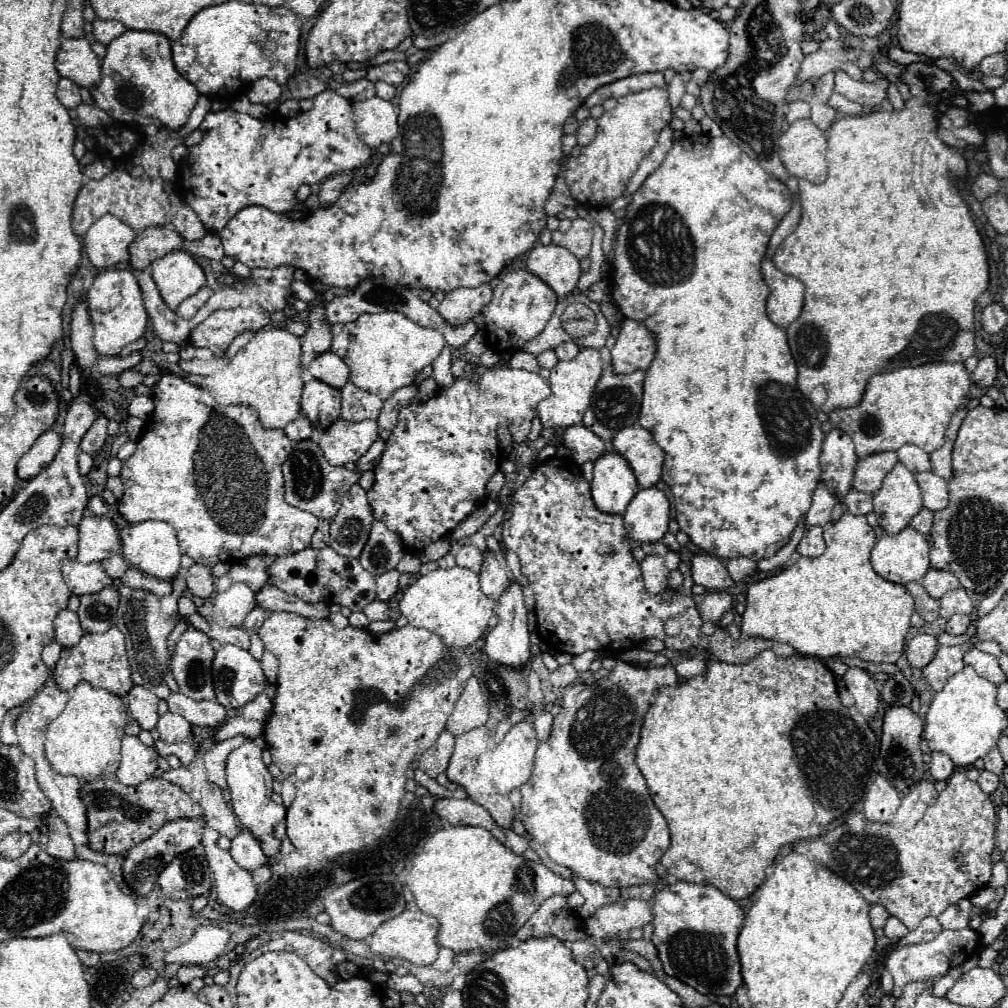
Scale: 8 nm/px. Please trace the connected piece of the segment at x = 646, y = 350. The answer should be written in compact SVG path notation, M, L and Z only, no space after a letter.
M626 319L620 333L618 333L616 345L612 349L612 367L614 367L614 371L616 373L632 373L636 369L646 371L648 365L652 363L652 359L654 359L654 337L652 337L652 333L646 329L646 325L642 321Z

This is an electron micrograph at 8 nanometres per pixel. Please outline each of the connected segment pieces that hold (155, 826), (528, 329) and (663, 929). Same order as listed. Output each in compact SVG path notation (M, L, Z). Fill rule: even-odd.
M116 775L88 779L80 787L80 799L84 799L84 805L88 807L88 845L96 851L116 855L126 855L132 845L148 839L148 835L154 835L164 823L172 819L202 817L202 807L192 801L186 791L162 777L150 777L134 787L122 785Z
M516 269L500 277L500 283L494 283L494 297L482 309L488 329L488 343L498 351L510 351L508 347L522 349L526 341L534 339L548 319L552 317L558 303L558 295L528 269Z
M676 881L674 885L666 885L652 897L652 911L654 911L652 943L656 945L658 959L666 975L676 975L680 981L688 983L690 987L696 987L696 991L706 993L710 999L720 995L734 995L736 989L744 985L738 947L736 947L736 939L744 923L744 911L734 899L730 899L712 885Z

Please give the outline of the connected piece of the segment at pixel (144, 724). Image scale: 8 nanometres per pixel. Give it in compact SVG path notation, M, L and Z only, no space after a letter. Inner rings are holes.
M134 685L128 695L128 709L130 709L130 717L134 721L140 723L142 729L154 729L156 721L158 721L158 697L148 691L146 687Z

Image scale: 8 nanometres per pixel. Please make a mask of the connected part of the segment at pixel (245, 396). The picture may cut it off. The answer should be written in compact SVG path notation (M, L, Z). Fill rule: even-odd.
M282 327L262 329L230 359L230 363L218 375L206 379L206 387L220 405L250 405L258 411L264 427L282 429L300 417L300 395L304 389L304 365L300 359L300 337Z

